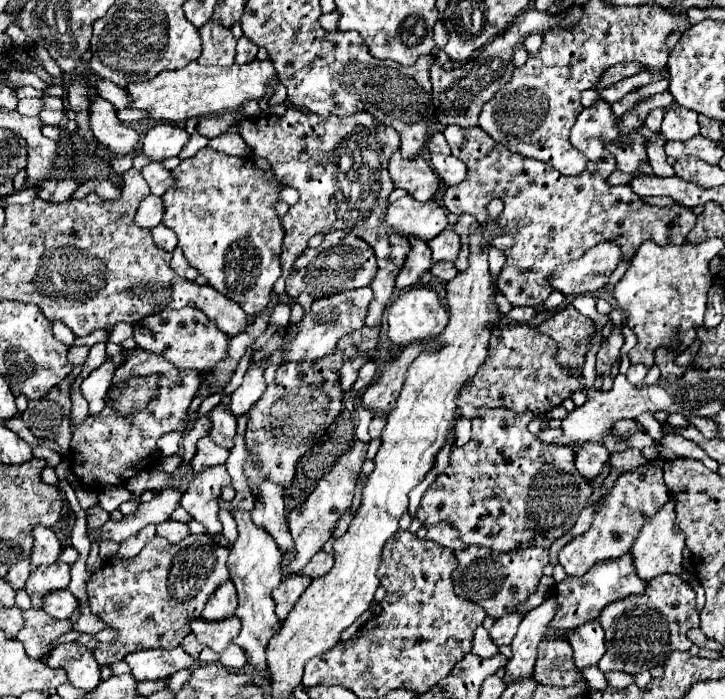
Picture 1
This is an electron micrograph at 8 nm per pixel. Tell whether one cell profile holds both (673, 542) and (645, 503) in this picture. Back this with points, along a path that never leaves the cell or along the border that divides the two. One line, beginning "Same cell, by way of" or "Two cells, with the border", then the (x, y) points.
Two cells, with the border (628, 553), (634, 537), (639, 533), (640, 525), (643, 525), (644, 521), (651, 519), (667, 502), (670, 502), (671, 498)

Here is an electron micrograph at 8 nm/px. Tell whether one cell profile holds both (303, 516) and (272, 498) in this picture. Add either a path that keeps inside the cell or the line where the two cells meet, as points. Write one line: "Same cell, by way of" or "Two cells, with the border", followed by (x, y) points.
Two cells, with the border (288, 510), (287, 522), (289, 532), (293, 537), (296, 548), (294, 557), (289, 558)

